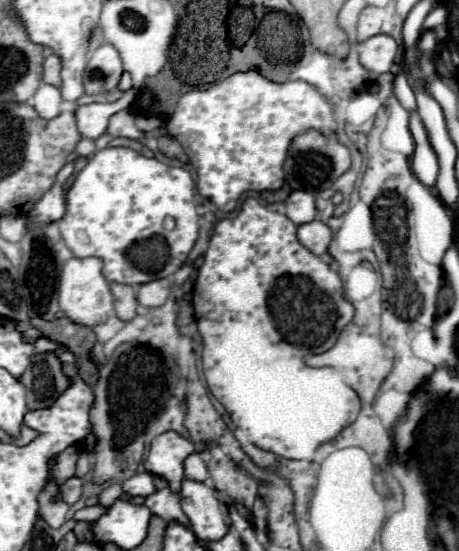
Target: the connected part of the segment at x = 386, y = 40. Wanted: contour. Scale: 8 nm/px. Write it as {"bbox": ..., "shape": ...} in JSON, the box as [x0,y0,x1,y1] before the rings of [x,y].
{"bbox":[356,34,396,74],"shape":[[[386,34],[372,36],[360,44],[356,44],[356,50],[360,54],[360,64],[376,74],[384,74],[390,70],[394,56],[396,56],[396,42],[394,38]]]}

